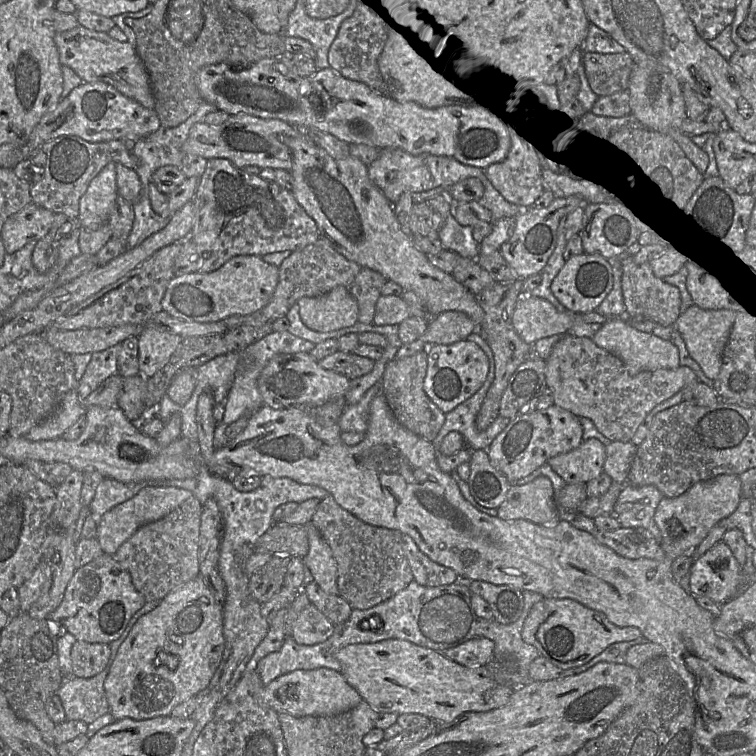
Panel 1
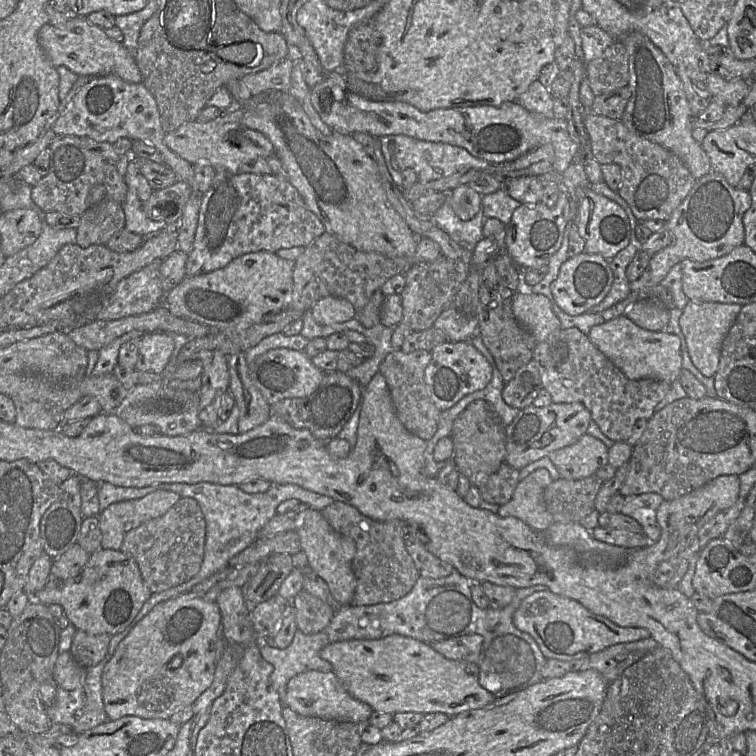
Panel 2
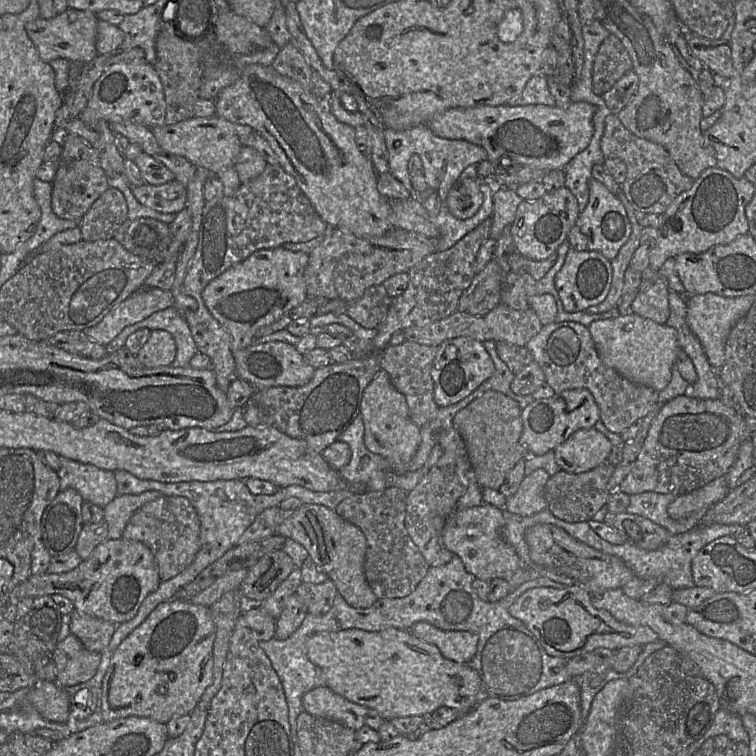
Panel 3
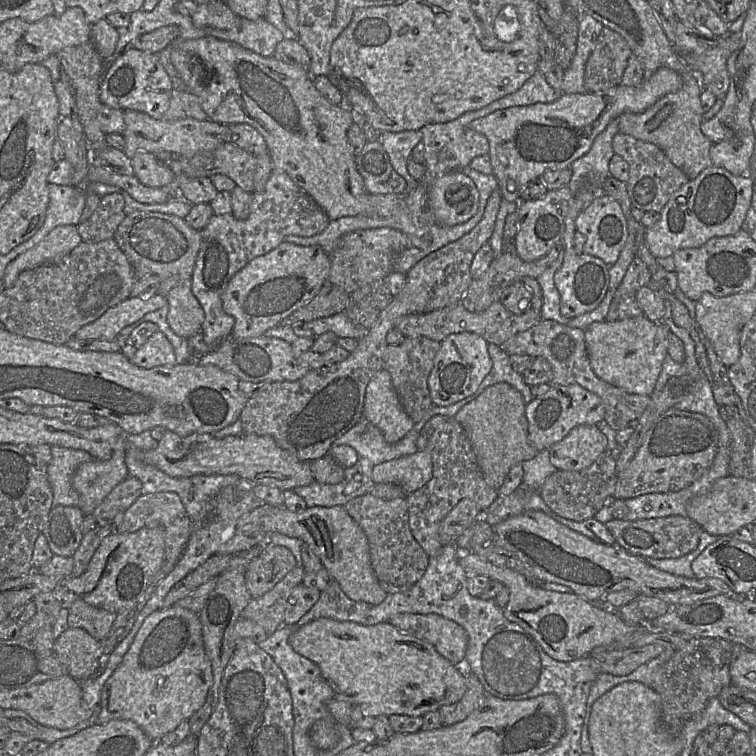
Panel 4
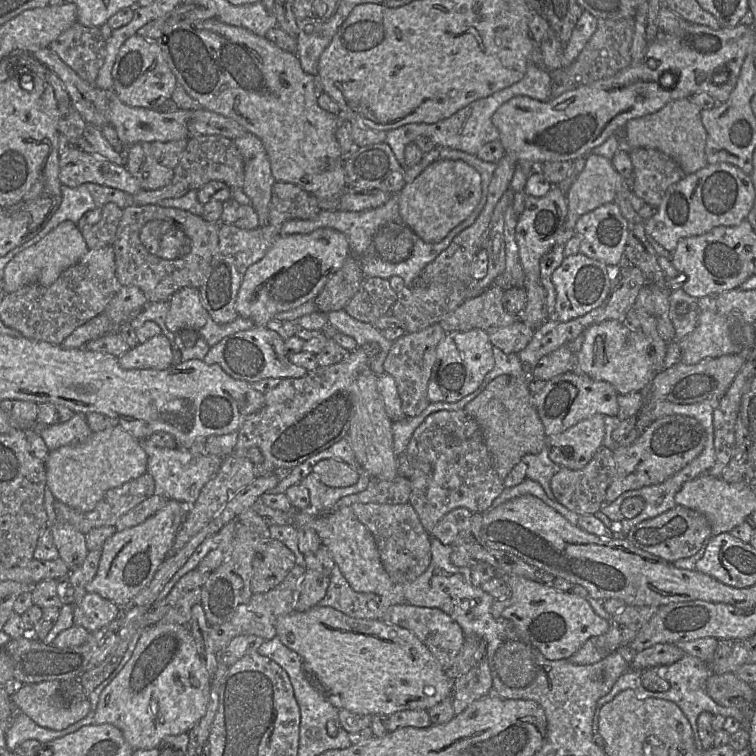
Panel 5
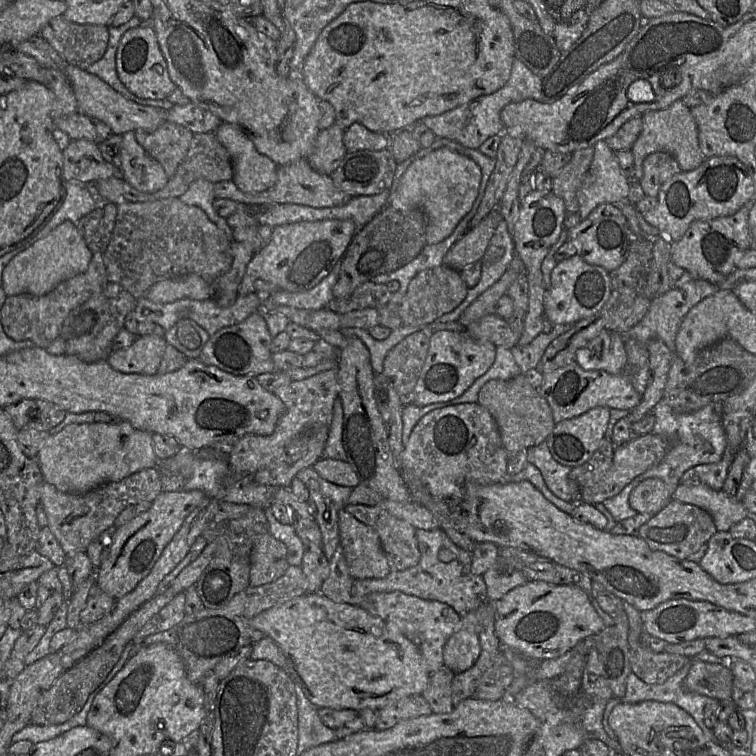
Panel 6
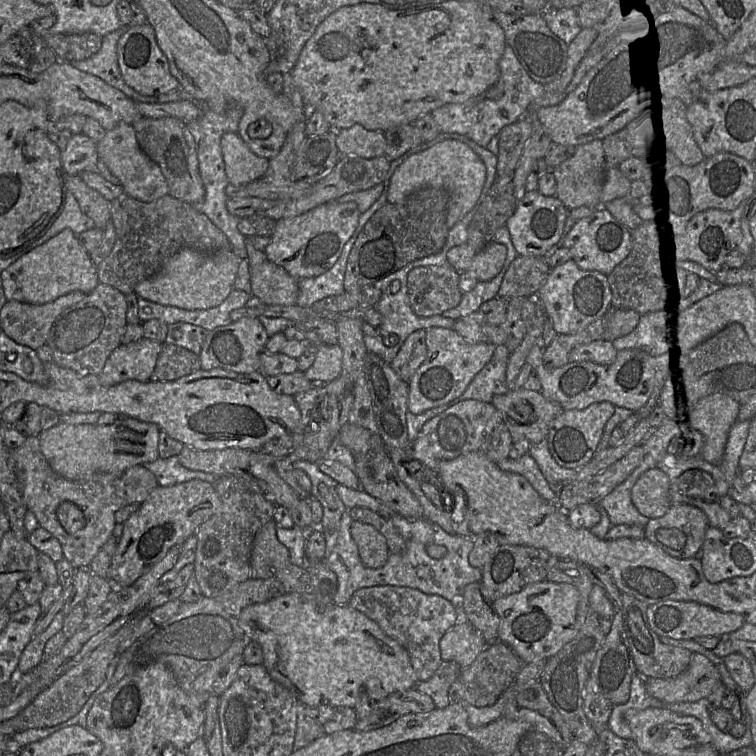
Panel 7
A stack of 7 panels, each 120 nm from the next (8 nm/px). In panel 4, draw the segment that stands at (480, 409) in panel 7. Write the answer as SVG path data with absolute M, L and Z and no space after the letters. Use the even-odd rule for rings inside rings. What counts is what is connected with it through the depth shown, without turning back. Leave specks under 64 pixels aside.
M436 415L424 425L418 436L418 451L432 456L432 478L422 487L406 496L410 530L429 557L436 556L443 545L439 529L446 515L462 499L473 500L479 510L484 512L499 496L498 490L490 487L478 466L471 442L455 417Z

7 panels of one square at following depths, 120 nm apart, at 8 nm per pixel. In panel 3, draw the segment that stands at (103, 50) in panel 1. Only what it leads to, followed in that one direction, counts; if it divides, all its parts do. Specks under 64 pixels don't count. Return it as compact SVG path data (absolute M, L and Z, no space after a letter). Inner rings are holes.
M67 8L51 19L37 18L27 23L25 30L43 62L49 64L52 60L63 58L69 62L79 62L84 65L98 55L96 51L97 22L98 19L92 12Z

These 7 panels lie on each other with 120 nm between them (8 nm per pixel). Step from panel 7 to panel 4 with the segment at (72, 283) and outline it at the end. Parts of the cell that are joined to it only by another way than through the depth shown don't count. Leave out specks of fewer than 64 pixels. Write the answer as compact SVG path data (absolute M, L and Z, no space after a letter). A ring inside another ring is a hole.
M59 225L38 244L17 256L6 266L3 288L12 287L22 271L60 260L81 242L78 226Z

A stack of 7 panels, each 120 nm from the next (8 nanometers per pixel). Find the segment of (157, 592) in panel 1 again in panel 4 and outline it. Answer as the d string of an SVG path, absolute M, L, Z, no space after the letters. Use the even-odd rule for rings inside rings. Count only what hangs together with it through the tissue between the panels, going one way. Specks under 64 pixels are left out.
M174 492L141 495L125 512L121 524L113 532L132 533L144 527L161 526L164 529L165 561L176 565L192 534L192 522L180 499Z

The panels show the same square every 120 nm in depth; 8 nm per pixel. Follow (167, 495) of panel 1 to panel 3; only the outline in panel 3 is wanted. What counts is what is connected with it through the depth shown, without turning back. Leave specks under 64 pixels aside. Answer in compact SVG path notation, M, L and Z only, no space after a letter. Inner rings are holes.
M146 491L137 495L117 495L104 508L103 521L108 528L108 539L120 539L133 513L143 504L162 496L159 491Z

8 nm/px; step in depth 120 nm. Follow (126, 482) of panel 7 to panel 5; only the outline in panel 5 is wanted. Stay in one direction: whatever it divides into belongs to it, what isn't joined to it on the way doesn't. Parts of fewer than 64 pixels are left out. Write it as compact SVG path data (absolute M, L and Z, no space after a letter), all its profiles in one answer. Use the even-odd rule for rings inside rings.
M149 473L120 487L108 490L95 508L88 512L77 511L55 500L56 522L68 523L83 534L101 526L115 526L122 515L154 495L155 482Z

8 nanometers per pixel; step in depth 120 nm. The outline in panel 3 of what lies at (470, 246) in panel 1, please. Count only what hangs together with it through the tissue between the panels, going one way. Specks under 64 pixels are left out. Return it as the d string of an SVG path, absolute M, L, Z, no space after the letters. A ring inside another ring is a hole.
M479 182L479 187L483 193L483 203L473 217L463 220L454 217L449 212L446 204L447 194L442 200L438 197L437 189L429 186L429 188L433 189L433 194L423 201L422 204L439 231L439 237L434 239L436 243L435 252L451 248L466 234L492 215L493 193L499 189L492 188L485 182Z

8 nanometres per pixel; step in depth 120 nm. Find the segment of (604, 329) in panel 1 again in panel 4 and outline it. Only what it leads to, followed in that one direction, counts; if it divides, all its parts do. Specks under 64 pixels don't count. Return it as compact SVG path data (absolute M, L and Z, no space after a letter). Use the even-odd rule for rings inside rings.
M645 315L615 321L599 321L590 324L584 331L590 365L594 373L603 381L631 394L650 396L661 372L667 352L669 328L663 323L655 323Z

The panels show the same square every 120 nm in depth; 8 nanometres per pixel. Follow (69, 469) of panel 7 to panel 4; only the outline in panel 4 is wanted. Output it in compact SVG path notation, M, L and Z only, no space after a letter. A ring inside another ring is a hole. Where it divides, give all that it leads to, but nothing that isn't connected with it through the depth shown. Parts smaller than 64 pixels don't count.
M127 439L117 440L111 458L93 458L76 469L72 485L79 495L78 507L84 515L91 514L119 483L128 478L126 450Z

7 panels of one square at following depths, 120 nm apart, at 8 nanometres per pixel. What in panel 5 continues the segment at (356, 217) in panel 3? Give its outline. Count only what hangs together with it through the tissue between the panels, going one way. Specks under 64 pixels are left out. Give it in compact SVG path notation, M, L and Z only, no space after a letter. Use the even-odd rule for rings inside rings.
M217 19L184 20L165 25L161 37L157 39L156 42L160 46L167 64L176 78L177 84L181 86L190 97L195 99L202 108L235 120L244 127L246 131L254 134L262 141L270 161L272 175L276 181L296 184L321 200L334 199L346 189L345 161L341 157L340 146L335 136L336 129L343 120L342 114L336 115L319 107L317 101L318 83L316 76L308 74L302 69L295 53L283 51L264 37L258 36L247 29L225 24Z

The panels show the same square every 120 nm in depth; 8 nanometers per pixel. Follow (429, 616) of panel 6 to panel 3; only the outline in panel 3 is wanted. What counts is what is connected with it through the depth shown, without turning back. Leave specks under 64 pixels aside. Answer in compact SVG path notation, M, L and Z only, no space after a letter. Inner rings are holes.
M426 621L416 622L409 631L418 639L434 644L442 655L469 664L477 651L479 636L462 630L442 630Z

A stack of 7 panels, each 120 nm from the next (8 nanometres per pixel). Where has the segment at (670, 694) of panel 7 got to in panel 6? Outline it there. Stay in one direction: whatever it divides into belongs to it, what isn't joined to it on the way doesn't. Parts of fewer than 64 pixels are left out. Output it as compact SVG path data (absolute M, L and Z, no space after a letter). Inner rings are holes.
M693 659L684 680L684 687L698 694L718 700L732 698L732 686L735 676L727 662L710 663Z

